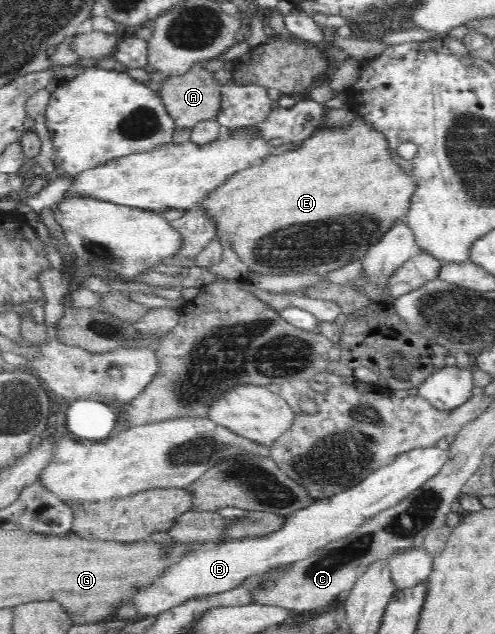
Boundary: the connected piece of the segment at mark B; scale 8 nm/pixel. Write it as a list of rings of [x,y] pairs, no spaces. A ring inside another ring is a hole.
[[[436,445],[416,448],[400,454],[390,464],[368,474],[358,486],[342,491],[331,498],[310,504],[308,508],[294,512],[286,517],[280,530],[270,532],[266,536],[230,540],[222,544],[201,546],[192,550],[182,558],[182,562],[172,564],[164,570],[160,578],[140,594],[136,594],[134,602],[138,608],[138,616],[159,615],[165,610],[178,606],[186,599],[205,597],[236,588],[241,582],[255,574],[264,574],[282,565],[290,565],[296,561],[312,556],[316,550],[348,536],[362,526],[375,514],[386,510],[414,493],[432,476],[436,476],[442,466],[448,462],[450,453]]]

